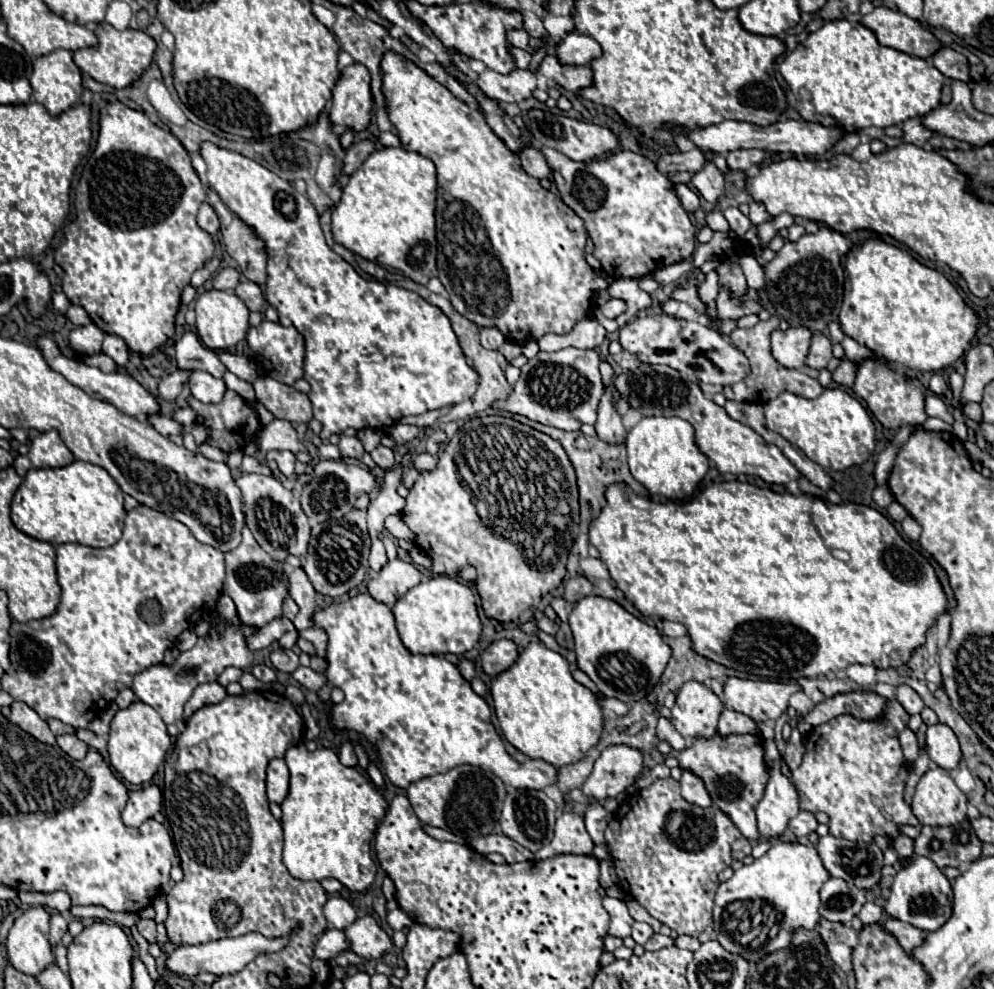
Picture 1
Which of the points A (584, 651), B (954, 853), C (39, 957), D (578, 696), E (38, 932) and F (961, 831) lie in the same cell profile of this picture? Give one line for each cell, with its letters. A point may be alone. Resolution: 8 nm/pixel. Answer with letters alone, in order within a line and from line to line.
A
B F
C E
D

